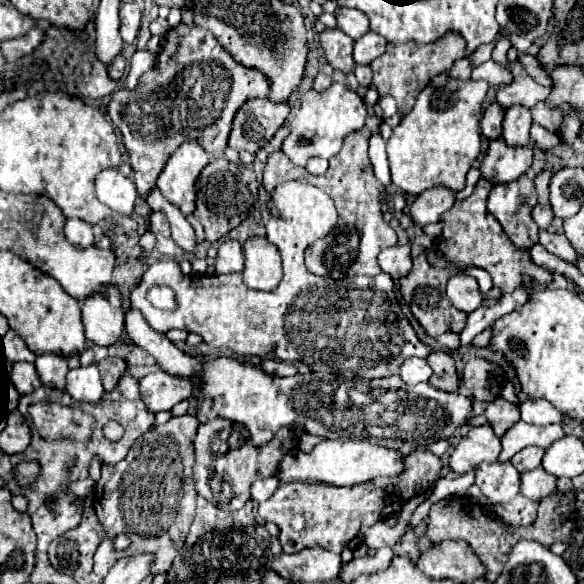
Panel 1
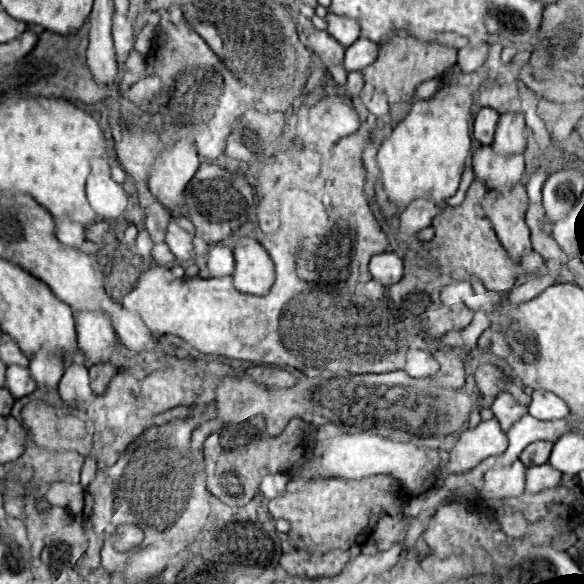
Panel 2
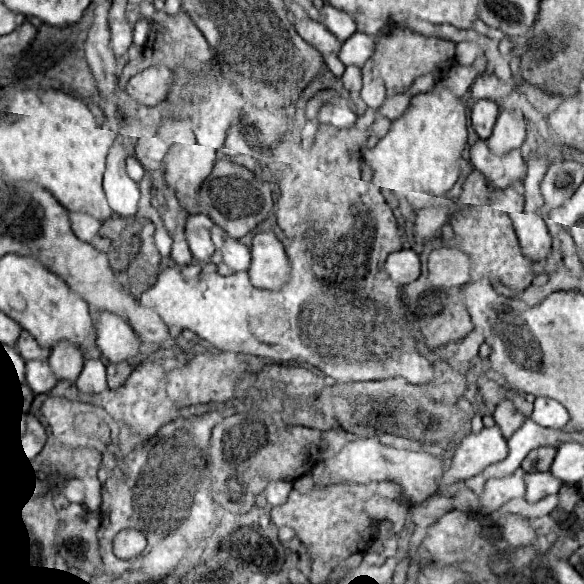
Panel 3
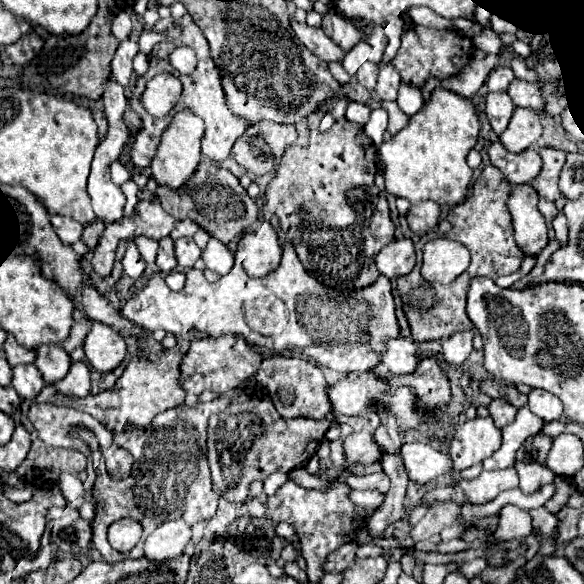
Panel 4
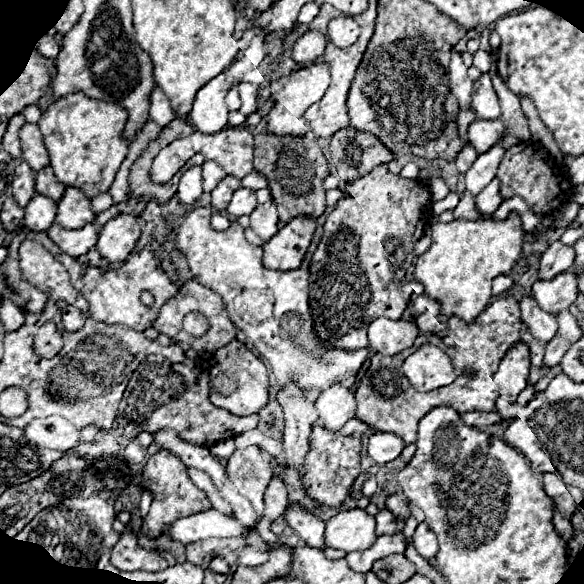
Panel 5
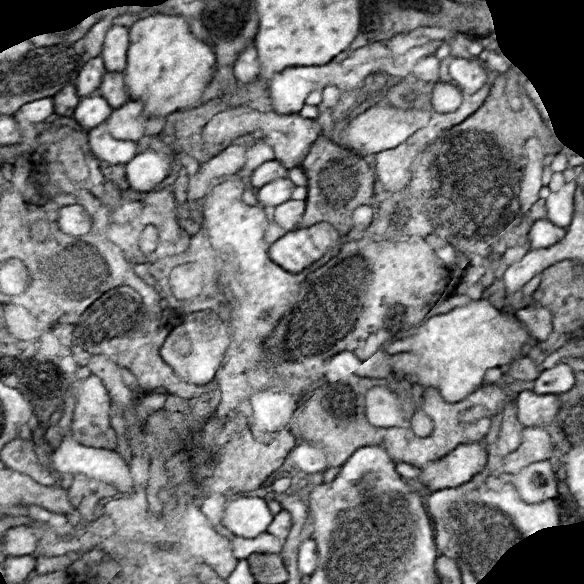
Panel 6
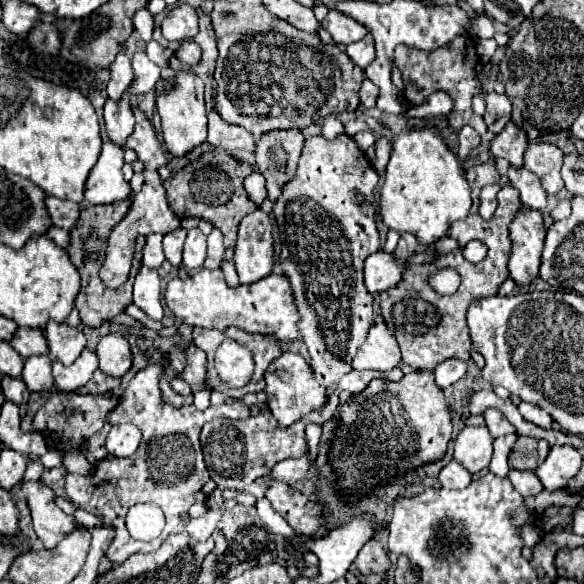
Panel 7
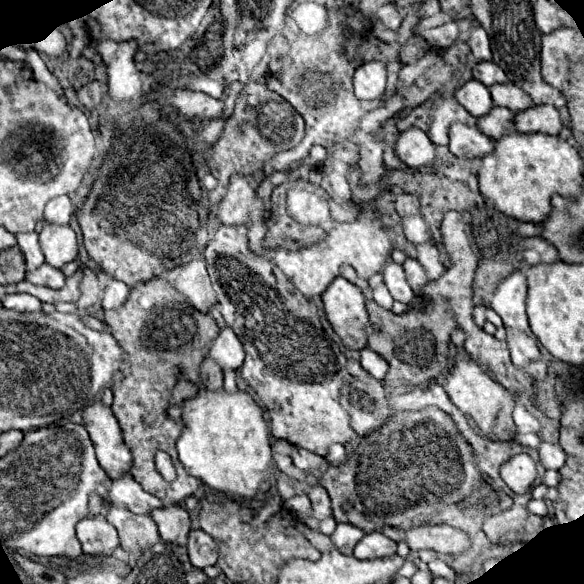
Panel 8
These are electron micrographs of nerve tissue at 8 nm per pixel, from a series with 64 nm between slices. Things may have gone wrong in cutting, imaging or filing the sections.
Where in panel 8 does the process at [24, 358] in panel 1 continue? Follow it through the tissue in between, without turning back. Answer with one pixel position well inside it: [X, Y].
[499, 124]

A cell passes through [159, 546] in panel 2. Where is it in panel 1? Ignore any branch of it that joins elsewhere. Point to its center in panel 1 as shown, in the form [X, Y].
[127, 575]

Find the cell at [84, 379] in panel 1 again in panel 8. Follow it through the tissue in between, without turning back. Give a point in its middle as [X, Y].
[449, 111]

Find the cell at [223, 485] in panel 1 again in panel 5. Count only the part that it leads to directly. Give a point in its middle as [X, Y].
[160, 394]

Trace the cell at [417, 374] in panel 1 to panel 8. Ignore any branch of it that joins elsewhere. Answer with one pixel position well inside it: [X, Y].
[191, 281]

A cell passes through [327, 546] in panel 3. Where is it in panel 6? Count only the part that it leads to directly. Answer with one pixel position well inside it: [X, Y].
[90, 425]

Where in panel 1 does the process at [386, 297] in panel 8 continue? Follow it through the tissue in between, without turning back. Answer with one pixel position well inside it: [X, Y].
[230, 258]

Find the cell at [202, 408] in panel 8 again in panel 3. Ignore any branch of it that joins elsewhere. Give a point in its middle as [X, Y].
[419, 159]

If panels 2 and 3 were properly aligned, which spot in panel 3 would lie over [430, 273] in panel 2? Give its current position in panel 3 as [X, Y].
[448, 270]

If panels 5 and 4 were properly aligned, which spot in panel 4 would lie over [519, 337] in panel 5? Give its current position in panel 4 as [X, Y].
[515, 191]

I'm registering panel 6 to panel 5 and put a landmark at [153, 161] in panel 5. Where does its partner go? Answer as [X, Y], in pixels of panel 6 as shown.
[215, 114]

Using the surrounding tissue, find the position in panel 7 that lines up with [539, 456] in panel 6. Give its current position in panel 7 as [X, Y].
[556, 162]

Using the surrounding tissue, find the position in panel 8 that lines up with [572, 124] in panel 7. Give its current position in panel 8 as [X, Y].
[128, 574]

